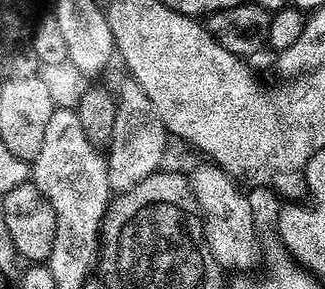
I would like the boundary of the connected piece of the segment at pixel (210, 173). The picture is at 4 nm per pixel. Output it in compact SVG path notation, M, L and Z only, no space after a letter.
M202 163L206 164L189 173L188 179L194 199L198 201L198 210L202 213L202 233L206 236L206 245L219 268L242 268L254 256L256 225L249 195L217 164Z

